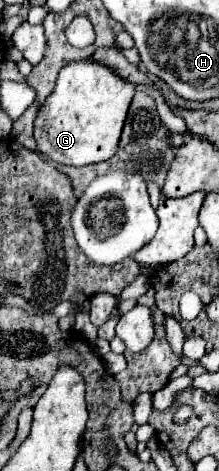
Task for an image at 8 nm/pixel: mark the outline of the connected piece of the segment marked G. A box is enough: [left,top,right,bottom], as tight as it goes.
[34,60,136,166]

